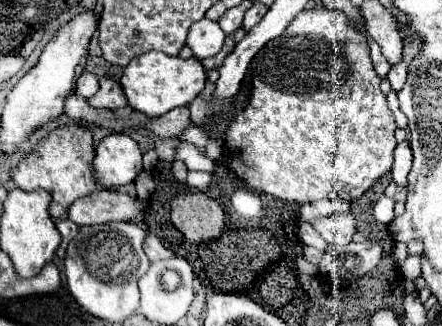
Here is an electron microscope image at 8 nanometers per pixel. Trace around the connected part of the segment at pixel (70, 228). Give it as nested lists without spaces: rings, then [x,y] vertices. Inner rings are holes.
[[[63,219],[63,221],[57,221],[57,229],[59,229],[59,233],[63,235],[63,241],[61,241],[59,249],[57,249],[57,255],[63,259],[63,257],[65,257],[65,251],[67,251],[67,245],[69,245],[69,241],[77,235],[79,227],[77,227],[73,221]]]

